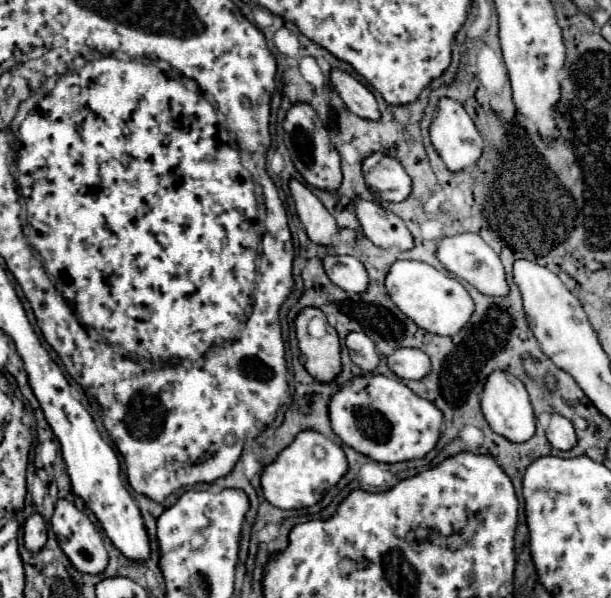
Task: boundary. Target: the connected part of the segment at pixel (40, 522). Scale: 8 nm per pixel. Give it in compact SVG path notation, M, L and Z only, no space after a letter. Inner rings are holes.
M32 514L24 522L24 546L30 552L38 552L46 544L46 522L40 514Z

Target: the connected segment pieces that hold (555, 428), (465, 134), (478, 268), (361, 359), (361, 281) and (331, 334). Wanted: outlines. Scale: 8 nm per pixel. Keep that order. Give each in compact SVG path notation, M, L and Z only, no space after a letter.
M560 414L550 416L550 424L546 428L546 438L558 450L570 450L576 444L576 434L574 434L572 422Z
M442 96L436 104L436 116L430 124L430 138L432 138L432 146L436 148L436 152L444 160L444 164L454 172L476 164L476 160L482 154L482 138L472 122L472 118L468 116L468 112L464 110L462 104L458 104L454 98L448 98L448 96Z
M456 234L456 236L446 236L438 242L436 256L442 262L442 266L452 272L456 278L466 280L472 284L478 292L488 294L488 296L504 296L508 294L508 284L504 276L504 266L498 258L498 254L478 236L478 234Z
M348 332L346 346L352 362L356 362L364 372L372 372L378 364L378 354L374 342L364 332Z
M330 256L322 258L324 272L328 278L350 294L362 294L368 288L368 274L360 260L354 256Z
M304 308L296 316L294 328L298 348L304 356L304 368L310 372L310 376L316 376L320 382L330 382L340 372L340 340L334 328L328 328L328 334L322 338L312 338L308 324L316 316L322 316L318 308Z

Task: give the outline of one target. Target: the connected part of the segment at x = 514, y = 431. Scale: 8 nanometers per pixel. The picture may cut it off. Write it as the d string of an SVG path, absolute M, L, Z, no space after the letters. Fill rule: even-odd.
M490 372L484 384L484 390L482 390L480 406L482 406L482 414L486 422L490 424L490 428L512 442L526 442L536 430L536 426L532 428L534 412L532 412L532 404L530 404L526 386L510 372Z

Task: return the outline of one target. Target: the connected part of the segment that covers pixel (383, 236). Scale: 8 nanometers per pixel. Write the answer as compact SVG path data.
M360 196L354 198L354 206L356 206L356 216L364 230L364 236L372 244L380 248L390 248L394 244L400 246L402 250L412 248L412 236L408 228L394 212L382 208L378 202L362 200Z

